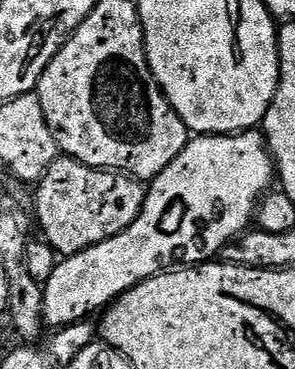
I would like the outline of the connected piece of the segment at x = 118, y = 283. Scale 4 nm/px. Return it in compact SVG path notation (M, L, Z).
M258 129L246 130L243 134L205 134L192 137L188 141L187 147L177 156L177 160L173 160L173 164L169 164L169 168L165 168L156 178L150 179L149 185L146 187L147 199L145 200L145 204L141 208L137 220L133 220L133 224L129 224L129 228L125 228L125 232L121 232L117 236L113 236L109 240L105 240L101 244L89 248L85 252L64 257L56 265L53 276L49 276L49 280L43 287L44 323L51 328L62 328L64 326L71 326L74 322L90 319L92 317L90 314L94 310L96 312L102 311L104 308L110 306L115 299L120 298L127 290L132 290L137 283L144 282L147 278L152 278L154 274L161 274L172 268L197 266L212 261L216 256L222 255L223 249L235 241L240 234L244 233L252 225L253 219L257 214L257 207L263 195L272 189L276 178L275 160L271 156L271 151L267 148L267 139L263 137Z

